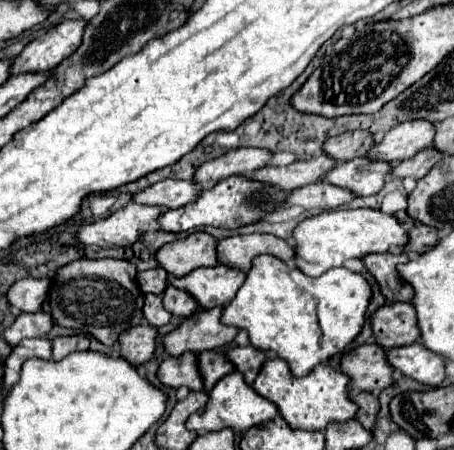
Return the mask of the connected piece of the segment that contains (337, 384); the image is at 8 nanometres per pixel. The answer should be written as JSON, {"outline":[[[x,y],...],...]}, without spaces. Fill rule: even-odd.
{"outline":[[[270,358],[262,366],[252,386],[260,396],[268,398],[278,406],[280,414],[292,428],[324,430],[330,422],[350,420],[358,412],[358,406],[354,406],[354,400],[350,398],[348,384],[350,378],[346,374],[340,374],[340,370],[334,370],[330,364],[320,364],[308,376],[294,378],[286,362],[282,362],[282,358]]]}

